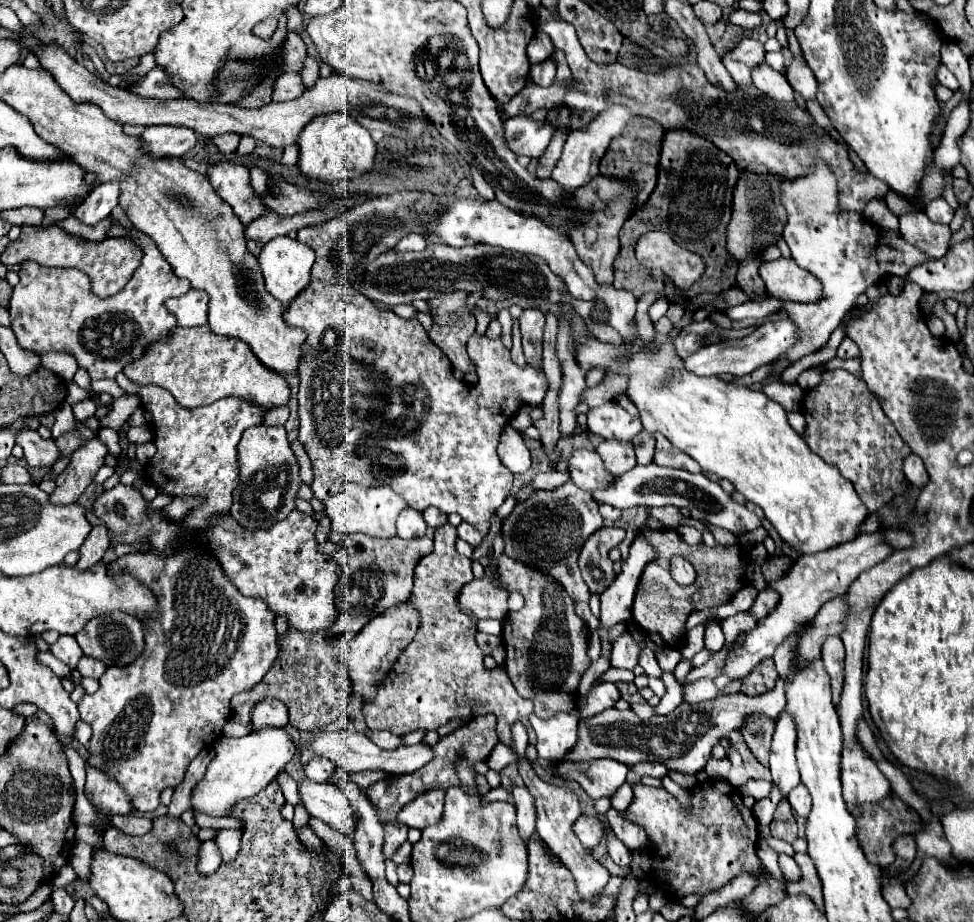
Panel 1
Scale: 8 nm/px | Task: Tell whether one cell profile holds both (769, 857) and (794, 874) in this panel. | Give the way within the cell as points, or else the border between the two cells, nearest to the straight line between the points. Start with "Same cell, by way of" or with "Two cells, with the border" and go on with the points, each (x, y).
Two cells, with the border (779, 854), (778, 865), (782, 870), (786, 878), (786, 881)

